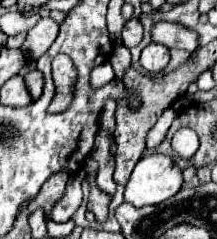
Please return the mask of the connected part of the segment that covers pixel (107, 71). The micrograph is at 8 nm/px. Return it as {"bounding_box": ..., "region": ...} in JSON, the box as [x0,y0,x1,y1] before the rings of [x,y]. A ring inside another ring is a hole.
{"bounding_box":[90,60,115,88],"region":[[[107,60],[103,64],[94,67],[90,74],[90,84],[92,88],[100,88],[110,82],[115,77],[111,63]]]}

